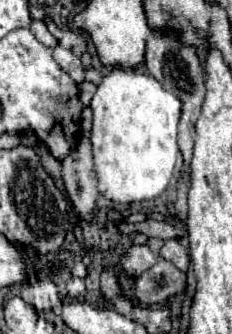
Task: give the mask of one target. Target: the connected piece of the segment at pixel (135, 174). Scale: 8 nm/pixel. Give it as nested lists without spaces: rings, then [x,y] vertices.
[[[113,67],[99,83],[91,107],[91,143],[99,193],[115,203],[145,201],[161,195],[183,162],[177,145],[181,99],[165,91],[153,75],[141,69]]]

